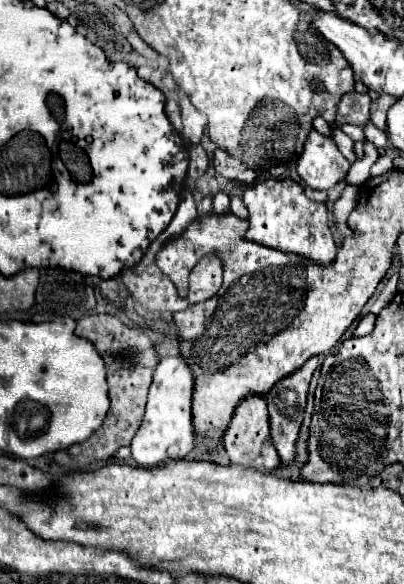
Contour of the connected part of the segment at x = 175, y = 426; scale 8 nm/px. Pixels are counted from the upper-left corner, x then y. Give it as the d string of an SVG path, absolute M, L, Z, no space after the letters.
M162 358L154 370L154 380L148 392L146 416L130 444L132 458L140 466L156 466L162 462L182 460L194 448L192 438L192 374L182 358Z

